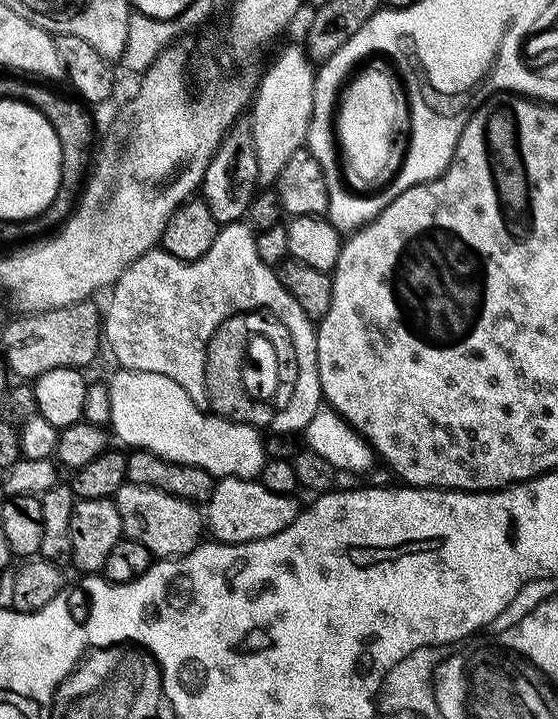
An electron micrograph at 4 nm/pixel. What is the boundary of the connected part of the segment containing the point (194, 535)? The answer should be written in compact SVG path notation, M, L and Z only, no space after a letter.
M130 483L123 484L116 491L114 499L118 510L118 518L122 518L124 536L134 542L142 542L142 546L146 546L146 550L150 550L153 557L175 558L185 556L193 552L202 542L203 536L200 535L205 535L206 520L201 509L189 500L183 500L174 494L166 494L162 490L154 490L153 488Z

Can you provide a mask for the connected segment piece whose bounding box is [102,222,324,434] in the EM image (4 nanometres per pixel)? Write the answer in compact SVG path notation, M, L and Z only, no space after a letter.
M247 223L226 224L221 227L214 238L214 246L202 254L197 260L179 260L174 254L163 250L153 250L142 254L124 271L110 289L112 297L108 300L108 312L102 316L102 336L112 347L120 368L129 368L135 372L149 372L150 374L166 374L166 378L174 378L195 404L205 403L203 384L204 355L207 344L211 340L216 327L224 319L237 314L251 311L253 308L269 308L277 315L290 332L292 354L297 366L297 378L290 394L290 402L275 409L271 431L276 434L300 434L307 429L314 414L318 414L324 404L322 382L318 378L318 342L316 341L317 325L290 298L286 286L278 282L276 268L262 262L258 258L256 232Z

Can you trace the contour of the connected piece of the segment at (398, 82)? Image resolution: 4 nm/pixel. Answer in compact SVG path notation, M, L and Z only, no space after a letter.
M393 78L389 84L336 84L336 92L332 92L330 135L332 145L342 157L338 175L352 180L374 180L374 198L382 198L387 188L400 180L408 156L412 156L412 88L399 78Z

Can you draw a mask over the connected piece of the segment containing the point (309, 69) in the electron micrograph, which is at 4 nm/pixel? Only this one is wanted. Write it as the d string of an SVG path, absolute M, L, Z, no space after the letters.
M296 44L282 49L280 57L265 70L260 84L258 80L255 85L250 105L254 154L258 154L258 178L264 186L275 185L286 161L304 148L306 130L310 130L317 69L309 60L307 51Z

